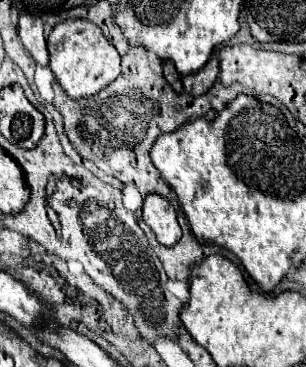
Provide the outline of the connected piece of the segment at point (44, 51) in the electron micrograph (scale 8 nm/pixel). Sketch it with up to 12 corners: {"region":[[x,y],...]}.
{"region":[[20,16],[18,36],[40,66],[48,66],[42,20]]}

